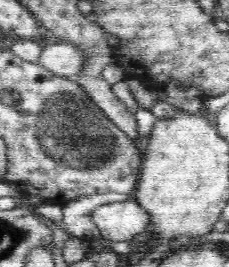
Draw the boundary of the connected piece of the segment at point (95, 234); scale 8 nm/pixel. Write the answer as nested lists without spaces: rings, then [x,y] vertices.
[[[110,192],[107,194],[96,194],[92,196],[79,196],[73,201],[69,201],[67,205],[62,205],[63,219],[61,223],[66,232],[71,236],[83,239],[98,239],[101,237],[98,227],[92,228],[92,213],[105,203],[113,203],[113,201],[127,201],[135,199],[129,194],[117,194]]]

